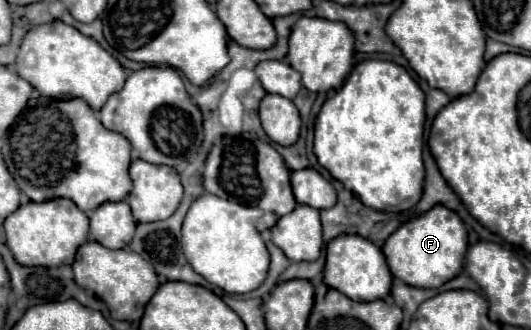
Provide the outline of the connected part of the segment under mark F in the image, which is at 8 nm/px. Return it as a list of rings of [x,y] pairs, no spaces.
[[[436,205],[424,215],[398,227],[388,237],[382,251],[386,255],[386,261],[394,277],[402,279],[412,287],[436,289],[446,281],[454,279],[462,271],[466,247],[468,247],[468,235],[458,213],[454,213],[452,209],[446,209],[444,205]]]

